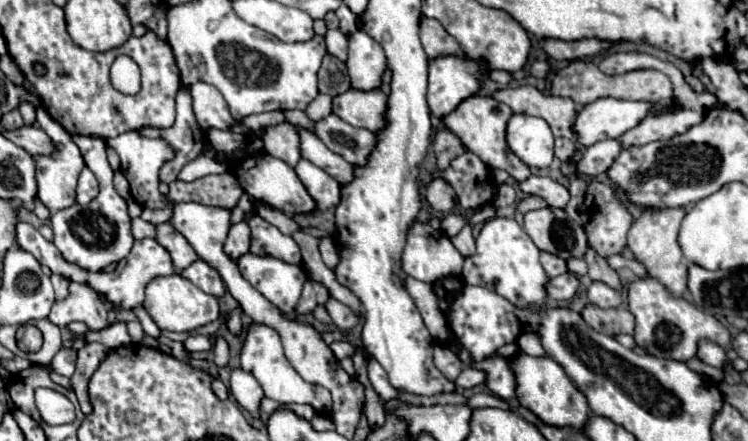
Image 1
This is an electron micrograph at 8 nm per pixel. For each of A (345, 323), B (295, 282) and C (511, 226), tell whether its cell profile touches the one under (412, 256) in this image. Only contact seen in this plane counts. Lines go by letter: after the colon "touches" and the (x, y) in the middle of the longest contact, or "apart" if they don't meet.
A: apart
B: apart
C: touches (461, 267)

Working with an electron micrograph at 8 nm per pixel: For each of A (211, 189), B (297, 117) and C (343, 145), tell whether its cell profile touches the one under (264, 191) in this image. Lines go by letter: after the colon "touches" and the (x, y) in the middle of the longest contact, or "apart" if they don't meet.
A: touches (238, 181)
B: apart
C: apart

